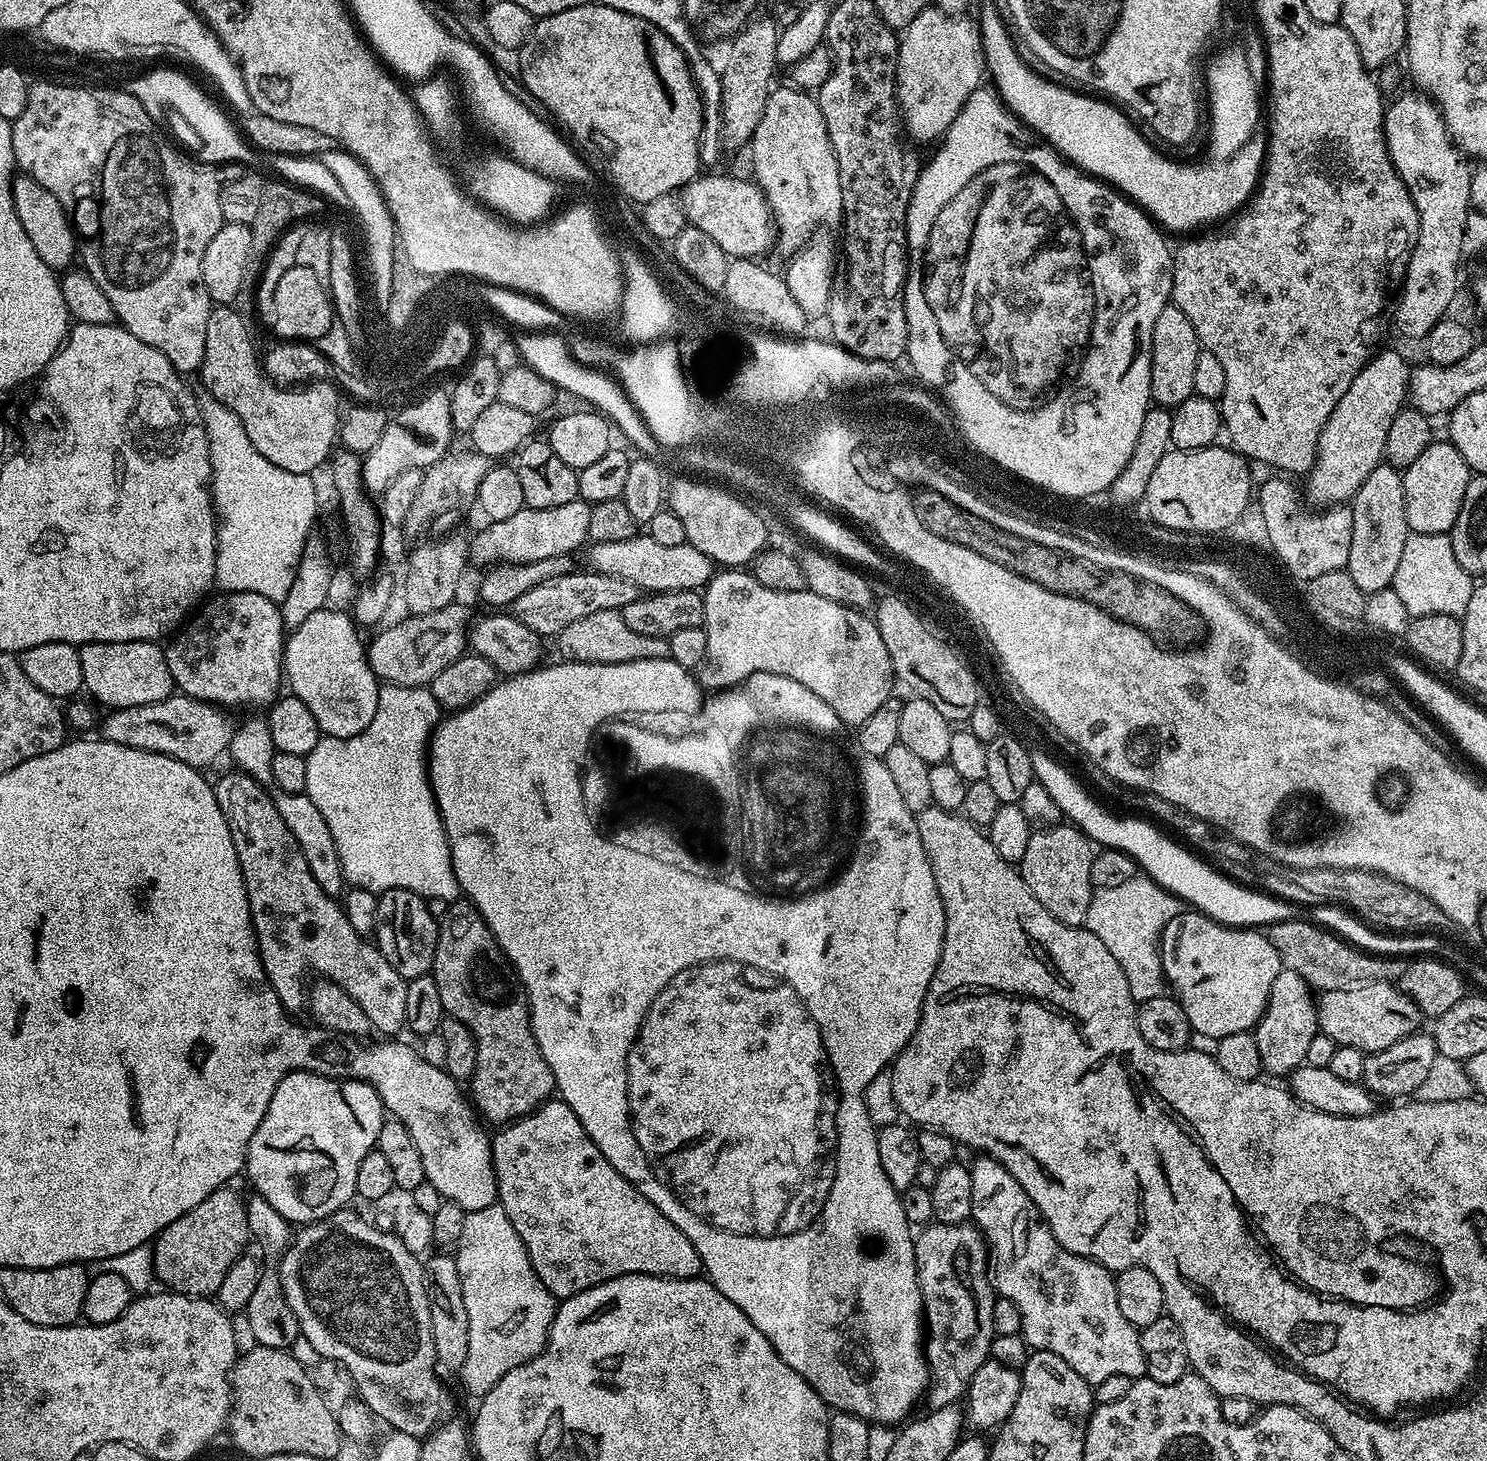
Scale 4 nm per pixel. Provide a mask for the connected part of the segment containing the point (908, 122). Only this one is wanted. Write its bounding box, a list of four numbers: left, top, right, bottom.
[896,6,986,141]

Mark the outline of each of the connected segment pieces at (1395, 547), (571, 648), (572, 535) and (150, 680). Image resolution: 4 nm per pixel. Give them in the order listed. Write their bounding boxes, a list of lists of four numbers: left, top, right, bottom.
[[1346,462,1410,594],[556,610,669,664],[470,498,591,566],[80,640,174,709]]

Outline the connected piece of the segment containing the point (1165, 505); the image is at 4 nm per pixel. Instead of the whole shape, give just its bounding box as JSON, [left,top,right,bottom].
[1146,446,1254,534]

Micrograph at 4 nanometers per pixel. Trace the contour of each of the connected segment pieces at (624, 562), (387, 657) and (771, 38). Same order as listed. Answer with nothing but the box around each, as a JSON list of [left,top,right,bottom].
[[587,534,714,594],[367,602,470,688],[720,16,780,154]]

